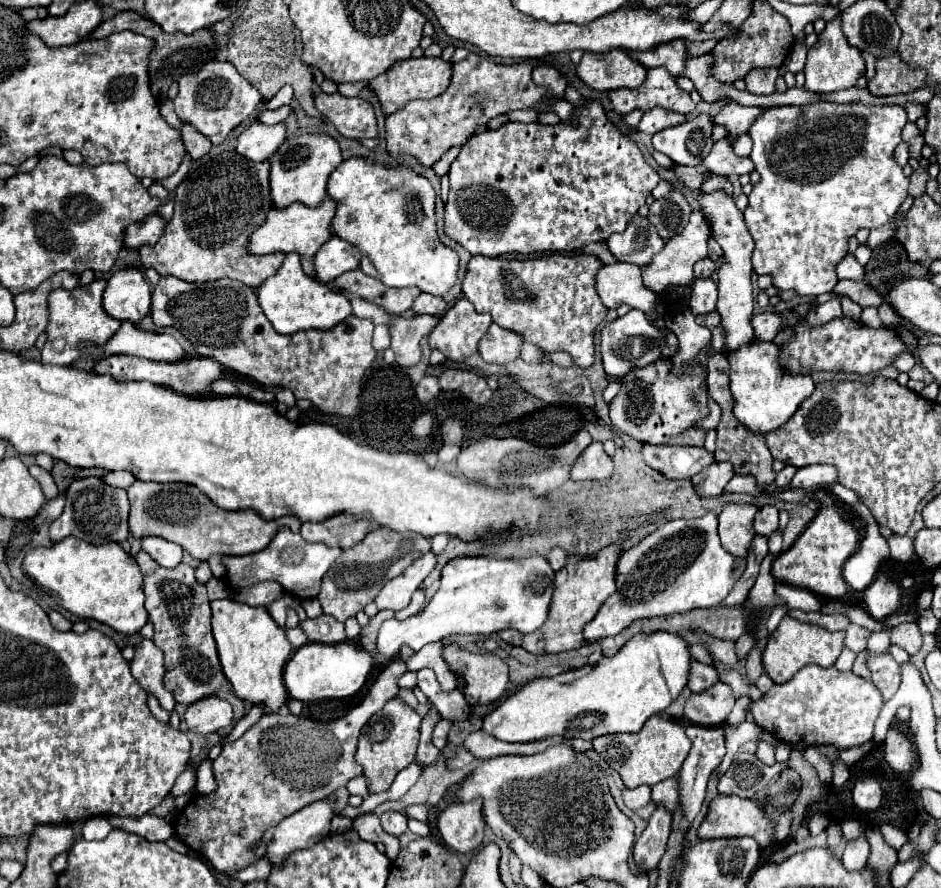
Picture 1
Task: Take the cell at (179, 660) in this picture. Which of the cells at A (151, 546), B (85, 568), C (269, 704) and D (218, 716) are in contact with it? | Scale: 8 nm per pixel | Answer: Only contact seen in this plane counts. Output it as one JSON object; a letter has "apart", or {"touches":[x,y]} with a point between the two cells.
{"A":{"touches":[158,562]},"B":{"touches":[143,588]},"C":{"touches":[215,643]},"D":{"touches":[199,699]}}

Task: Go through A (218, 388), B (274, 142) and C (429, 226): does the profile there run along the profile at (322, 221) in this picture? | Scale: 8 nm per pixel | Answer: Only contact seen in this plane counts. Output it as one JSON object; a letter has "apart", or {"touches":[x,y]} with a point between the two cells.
{"A":"apart","B":"apart","C":{"touches":[333,214]}}

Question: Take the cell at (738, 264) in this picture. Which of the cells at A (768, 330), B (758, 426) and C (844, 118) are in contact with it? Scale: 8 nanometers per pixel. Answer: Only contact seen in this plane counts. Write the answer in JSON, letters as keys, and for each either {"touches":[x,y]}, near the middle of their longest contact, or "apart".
{"A":{"touches":[752,327]},"B":{"touches":[740,346]},"C":{"touches":[752,238]}}

